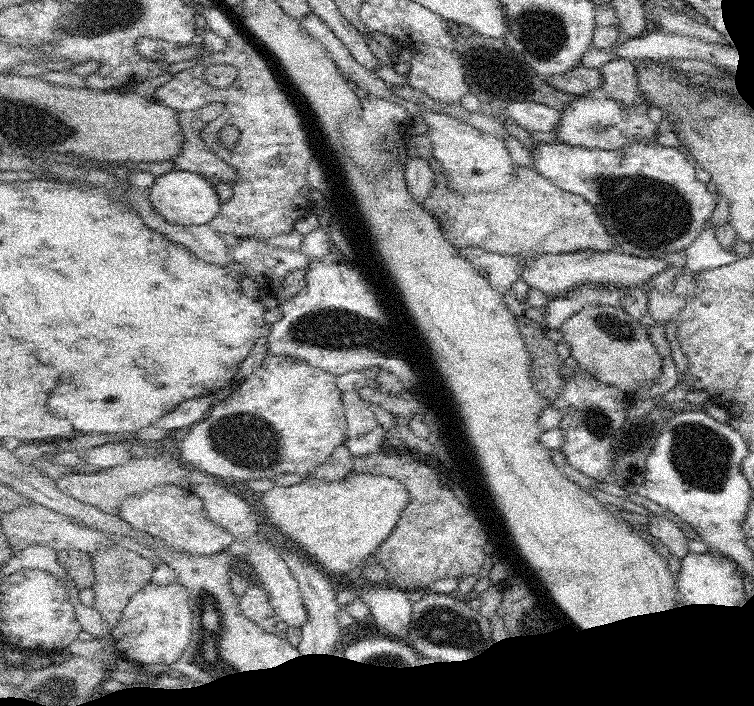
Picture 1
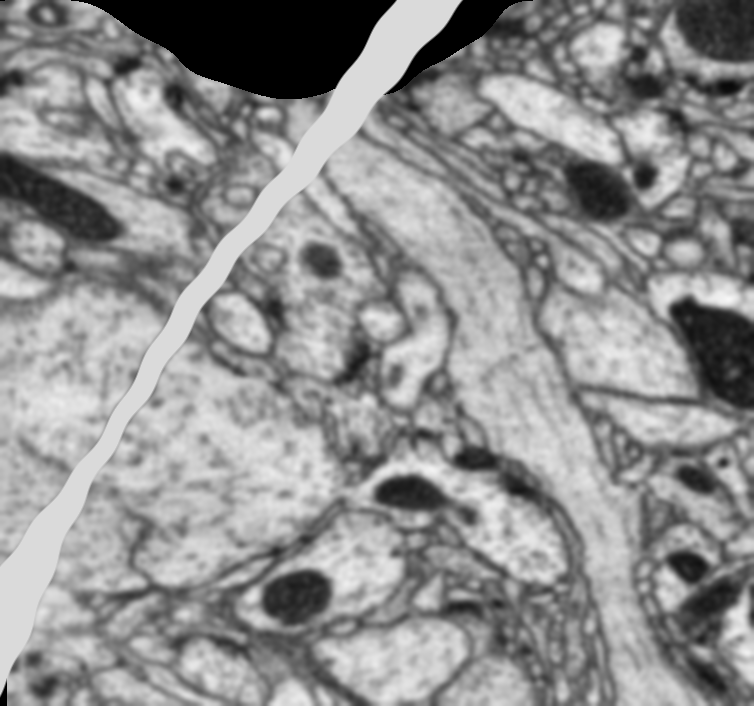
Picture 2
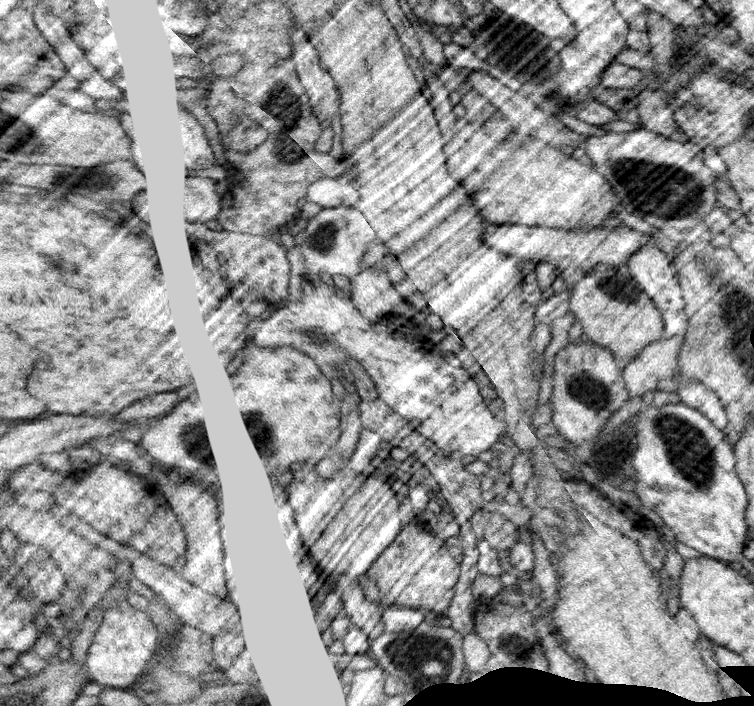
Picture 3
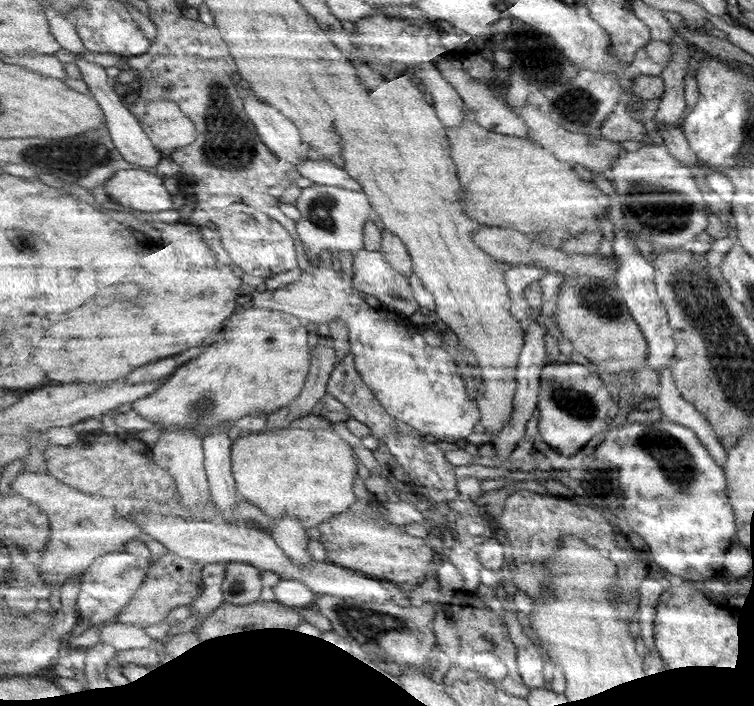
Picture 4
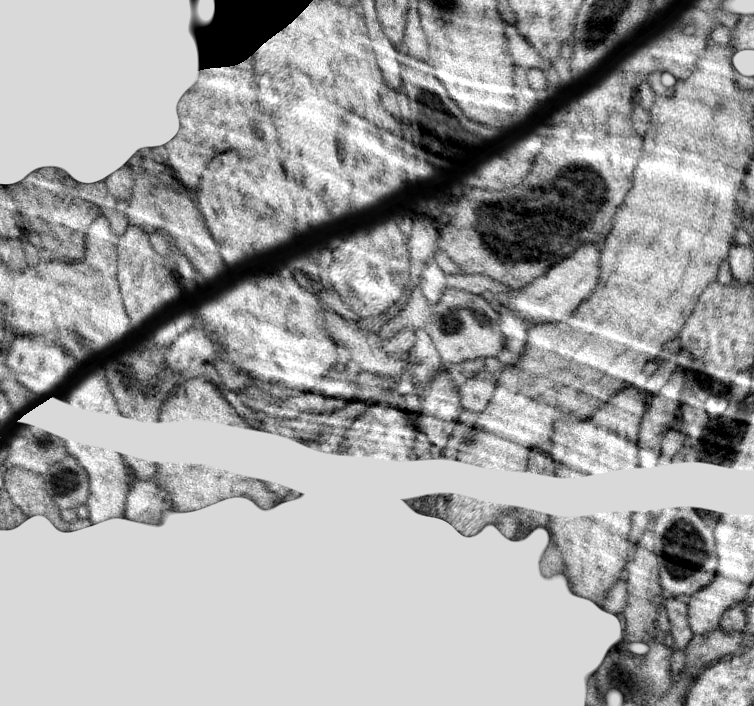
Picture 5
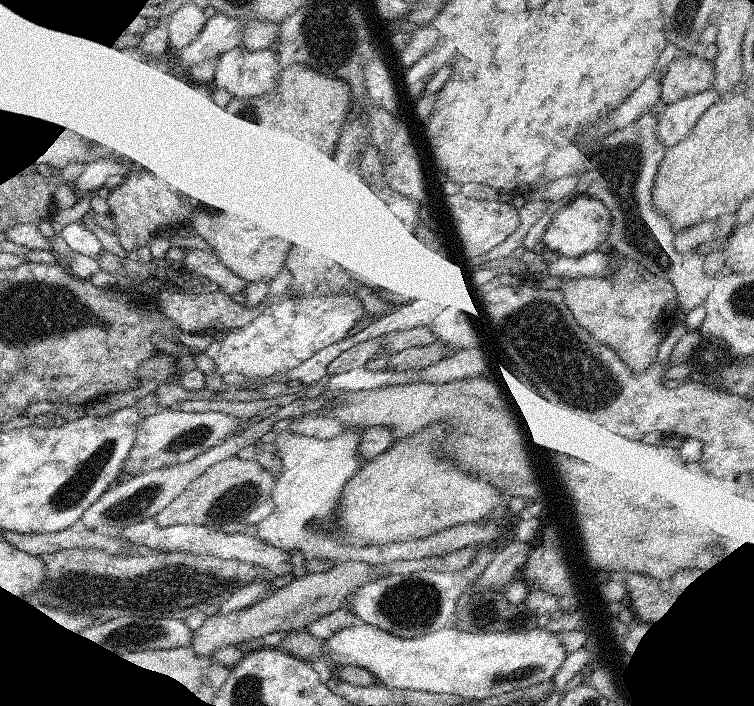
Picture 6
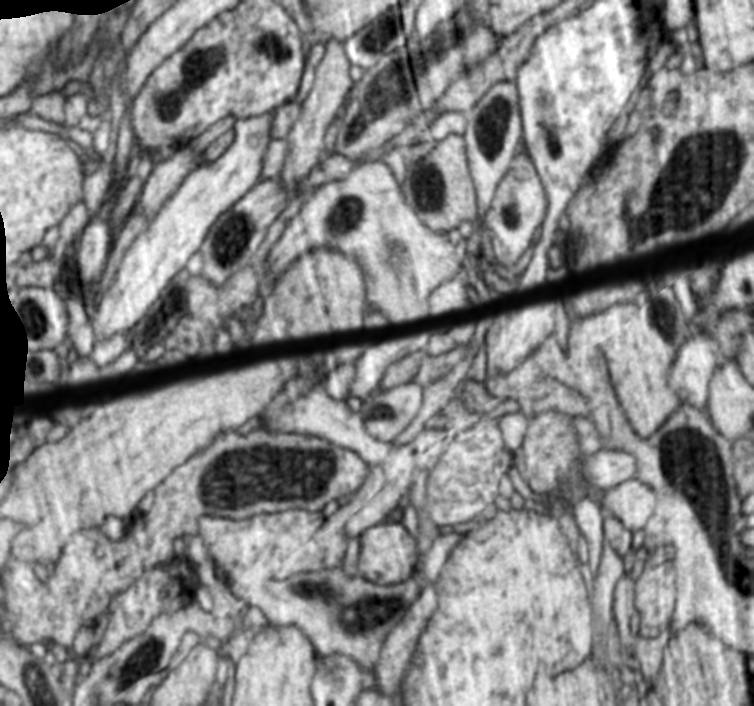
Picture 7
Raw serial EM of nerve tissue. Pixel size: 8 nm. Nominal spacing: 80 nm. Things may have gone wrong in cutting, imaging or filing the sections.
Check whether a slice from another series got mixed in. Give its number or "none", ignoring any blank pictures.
none

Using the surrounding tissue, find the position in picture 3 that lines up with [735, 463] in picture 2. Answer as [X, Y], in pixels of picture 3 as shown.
[664, 274]

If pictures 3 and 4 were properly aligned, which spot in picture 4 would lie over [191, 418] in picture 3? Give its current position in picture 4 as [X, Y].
[190, 382]

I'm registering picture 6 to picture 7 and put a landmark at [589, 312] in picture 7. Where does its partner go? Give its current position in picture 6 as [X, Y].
[239, 281]

